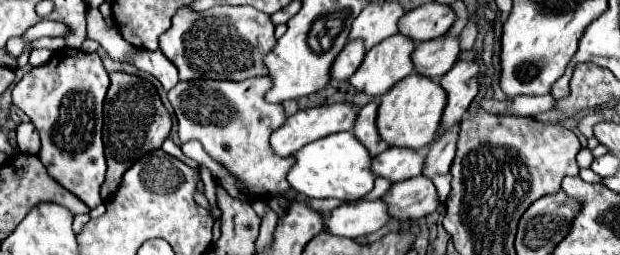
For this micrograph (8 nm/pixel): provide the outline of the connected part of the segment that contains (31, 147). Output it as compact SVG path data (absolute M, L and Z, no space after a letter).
M30 121L28 123L20 123L16 133L18 133L18 149L28 153L28 155L30 153L38 155L38 151L40 151L40 137L38 137L36 127Z

